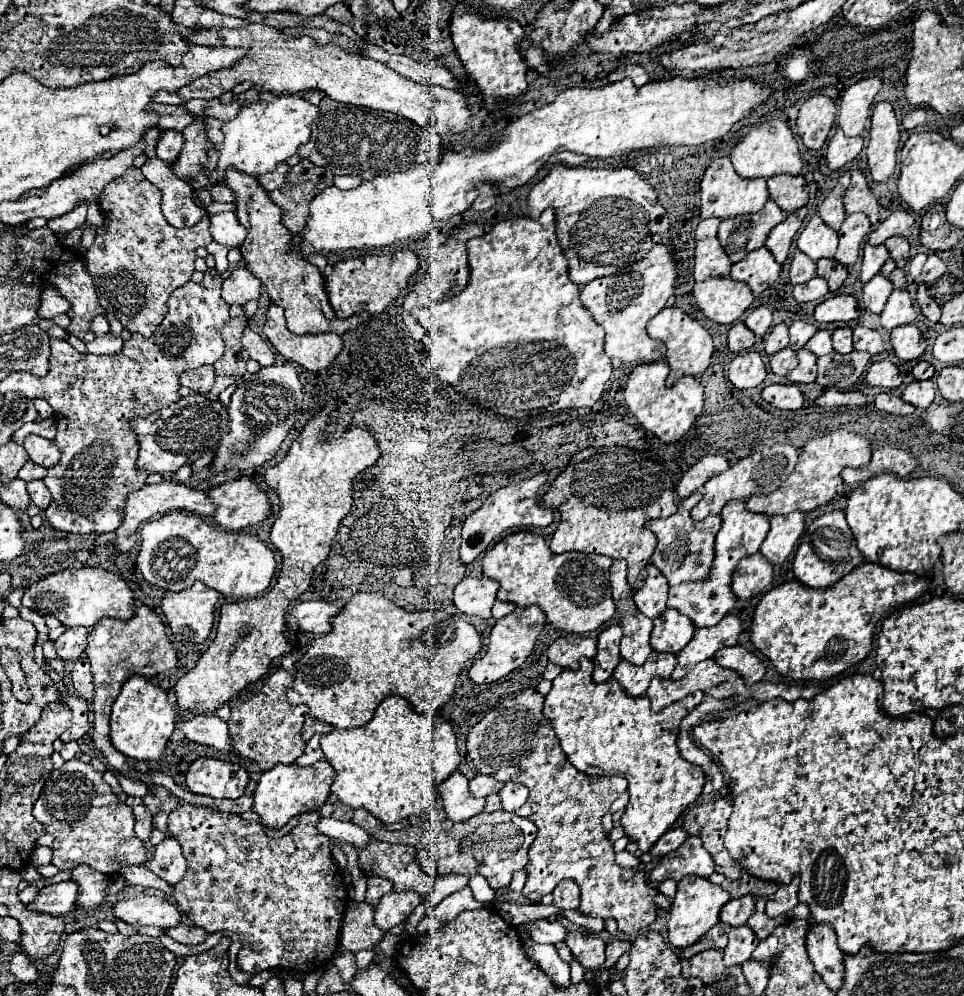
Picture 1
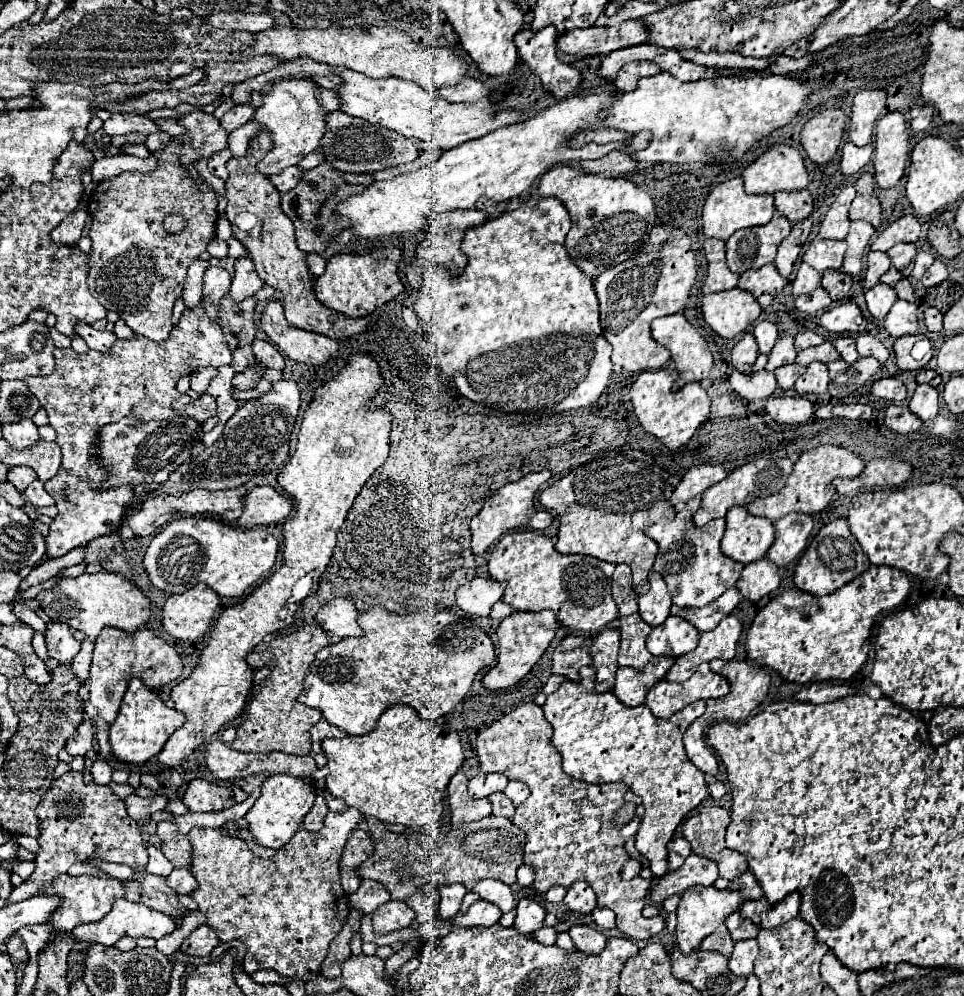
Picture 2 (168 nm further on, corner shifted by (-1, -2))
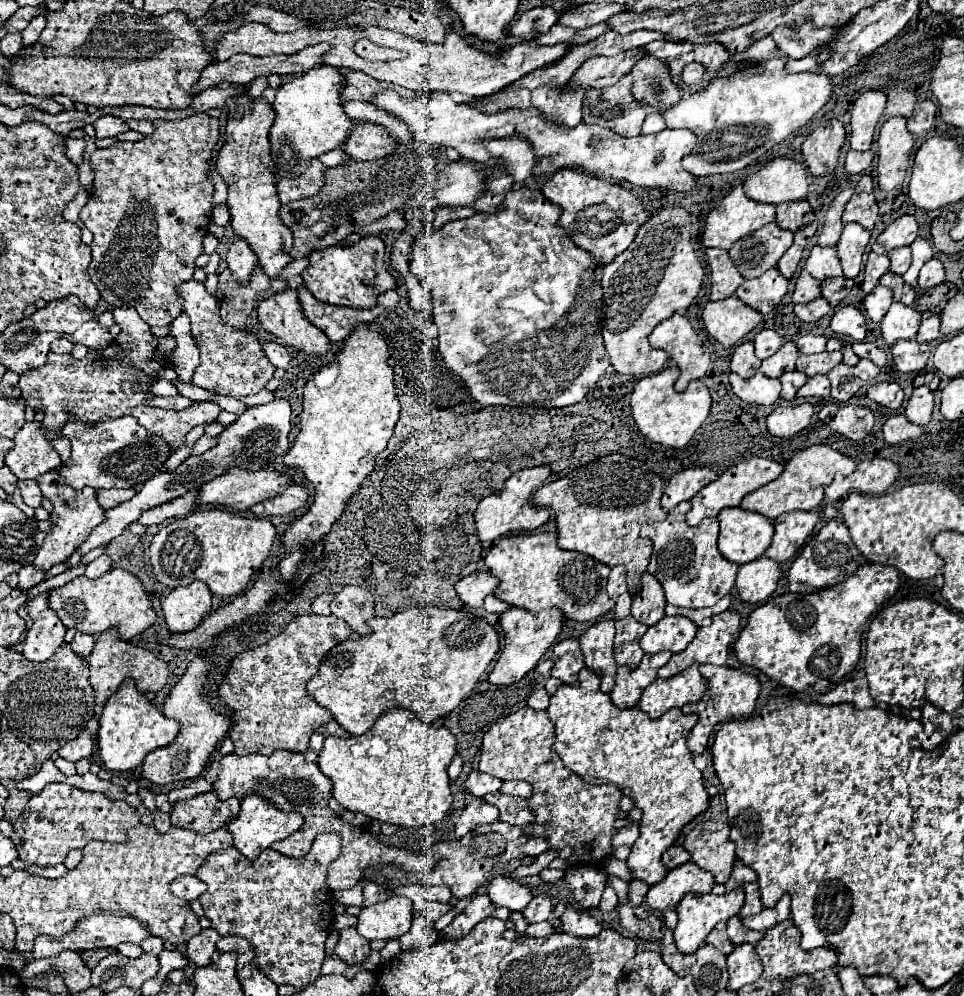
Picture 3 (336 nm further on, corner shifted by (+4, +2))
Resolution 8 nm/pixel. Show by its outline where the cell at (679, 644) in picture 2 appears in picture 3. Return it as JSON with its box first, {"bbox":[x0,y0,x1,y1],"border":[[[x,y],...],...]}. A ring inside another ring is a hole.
{"bbox":[640,617,698,653],"border":[[[662,617],[656,625],[648,627],[644,637],[640,639],[640,647],[644,653],[680,653],[694,639],[698,627],[688,617]]]}

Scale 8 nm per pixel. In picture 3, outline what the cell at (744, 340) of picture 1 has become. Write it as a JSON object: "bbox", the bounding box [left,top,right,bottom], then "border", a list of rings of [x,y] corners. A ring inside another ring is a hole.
{"bbox":[730,341,762,379],"border":[[[746,341],[746,343],[738,345],[738,347],[734,347],[734,355],[732,355],[732,361],[730,361],[730,369],[734,373],[738,373],[740,377],[748,379],[750,375],[756,373],[754,369],[758,369],[760,363],[762,361],[756,359],[756,355],[754,355],[754,345],[750,341]]]}

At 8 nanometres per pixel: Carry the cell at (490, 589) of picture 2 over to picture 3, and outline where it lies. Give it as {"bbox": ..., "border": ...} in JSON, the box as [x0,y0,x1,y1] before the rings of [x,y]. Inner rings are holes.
{"bbox":[454,571,498,607],"border":[[[486,571],[462,577],[454,585],[458,597],[462,599],[462,603],[466,607],[482,607],[484,597],[494,593],[496,587],[498,587],[498,579],[494,575],[490,575],[490,573],[486,573]]]}

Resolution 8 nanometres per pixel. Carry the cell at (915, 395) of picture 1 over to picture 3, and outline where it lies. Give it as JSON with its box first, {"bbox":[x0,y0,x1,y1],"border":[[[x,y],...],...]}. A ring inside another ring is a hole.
{"bbox":[904,387,934,425],"border":[[[916,387],[914,393],[912,393],[912,397],[908,399],[904,415],[912,423],[926,425],[930,421],[932,407],[934,407],[934,393],[928,387]]]}

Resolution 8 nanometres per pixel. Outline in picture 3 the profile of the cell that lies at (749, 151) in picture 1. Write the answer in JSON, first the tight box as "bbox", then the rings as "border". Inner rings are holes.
{"bbox":[744,157,806,203],"border":[[[776,157],[744,181],[744,193],[762,203],[786,203],[806,197],[806,171],[790,157]]]}

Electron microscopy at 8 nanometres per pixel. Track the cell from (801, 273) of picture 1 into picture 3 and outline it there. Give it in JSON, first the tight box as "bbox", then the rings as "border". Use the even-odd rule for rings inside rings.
{"bbox":[792,271,820,303],"border":[[[800,271],[794,293],[792,293],[794,303],[806,303],[816,297],[820,297],[820,281],[816,277],[812,277],[808,271]]]}

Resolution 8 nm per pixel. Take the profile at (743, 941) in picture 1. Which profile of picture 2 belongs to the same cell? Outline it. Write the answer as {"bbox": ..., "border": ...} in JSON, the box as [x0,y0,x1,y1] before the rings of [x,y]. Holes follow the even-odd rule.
{"bbox":[729,939,759,977],"border":[[[755,939],[749,941],[737,941],[733,955],[729,957],[729,969],[737,977],[749,977],[753,975],[753,963],[759,955],[759,945]]]}

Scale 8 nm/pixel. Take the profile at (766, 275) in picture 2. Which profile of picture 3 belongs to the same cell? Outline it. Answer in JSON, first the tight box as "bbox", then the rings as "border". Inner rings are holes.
{"bbox":[736,267,788,315],"border":[[[776,267],[768,269],[764,275],[756,279],[746,279],[736,289],[736,297],[740,297],[746,305],[764,315],[772,307],[776,307],[786,293],[788,293],[788,279],[782,277]]]}

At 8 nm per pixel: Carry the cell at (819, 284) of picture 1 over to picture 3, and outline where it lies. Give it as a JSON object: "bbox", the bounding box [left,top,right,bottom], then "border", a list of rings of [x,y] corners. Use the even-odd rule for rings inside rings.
{"bbox":[794,297,832,321],"border":[[[816,297],[810,303],[796,303],[794,305],[794,313],[798,315],[798,319],[802,321],[818,321],[820,317],[828,315],[832,311],[832,307],[828,305],[828,301],[824,297]]]}

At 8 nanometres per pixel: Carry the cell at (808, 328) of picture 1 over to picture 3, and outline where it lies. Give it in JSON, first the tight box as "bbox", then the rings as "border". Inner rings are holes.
{"bbox":[796,335,826,353],"border":[[[804,335],[796,341],[800,353],[818,353],[826,349],[826,337],[824,335]]]}

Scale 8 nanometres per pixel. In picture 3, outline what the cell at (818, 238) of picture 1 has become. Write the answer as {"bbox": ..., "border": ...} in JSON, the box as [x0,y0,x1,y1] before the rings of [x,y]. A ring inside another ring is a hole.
{"bbox":[804,245,842,279],"border":[[[814,245],[810,249],[810,255],[804,263],[804,269],[816,277],[816,279],[826,279],[826,277],[838,277],[842,275],[842,267],[840,267],[840,259],[836,255],[834,247],[820,247]]]}

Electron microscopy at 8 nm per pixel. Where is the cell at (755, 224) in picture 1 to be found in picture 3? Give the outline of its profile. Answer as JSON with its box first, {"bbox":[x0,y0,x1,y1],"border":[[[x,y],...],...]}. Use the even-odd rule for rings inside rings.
{"bbox":[730,223,794,279],"border":[[[768,223],[766,227],[738,239],[730,247],[730,259],[738,267],[740,275],[746,279],[760,277],[768,267],[774,267],[792,245],[794,233],[782,229],[778,223]]]}

